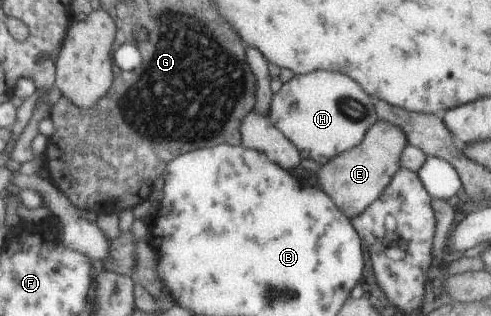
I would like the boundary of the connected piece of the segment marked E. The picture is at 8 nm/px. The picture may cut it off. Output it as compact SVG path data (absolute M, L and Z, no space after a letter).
M380 118L375 120L367 128L364 138L357 147L337 155L326 162L318 172L318 182L321 189L329 194L337 206L352 219L363 212L383 192L383 189L395 178L395 174L400 170L399 156L403 147L407 145L405 135L391 122L383 122Z

